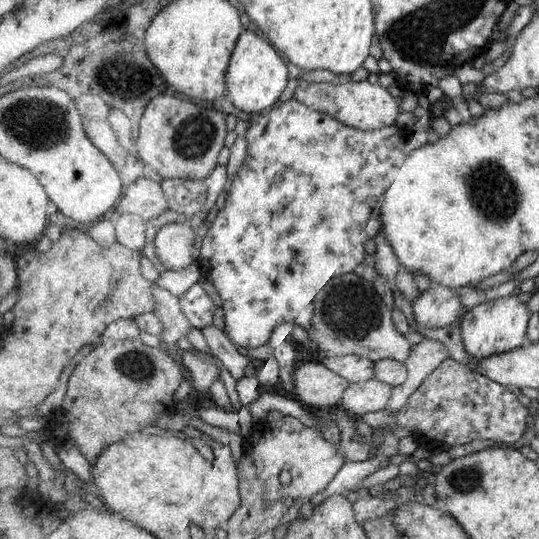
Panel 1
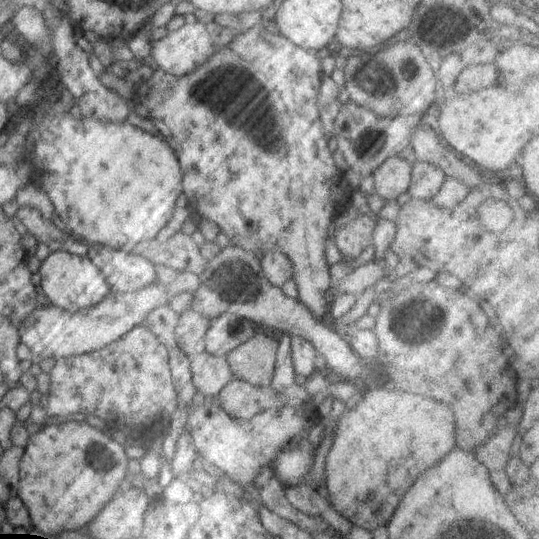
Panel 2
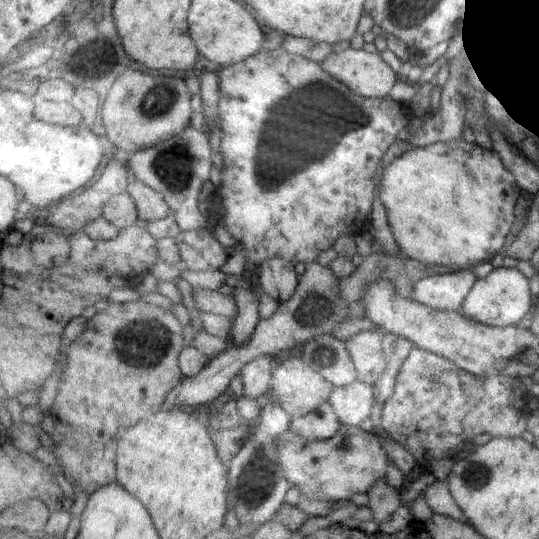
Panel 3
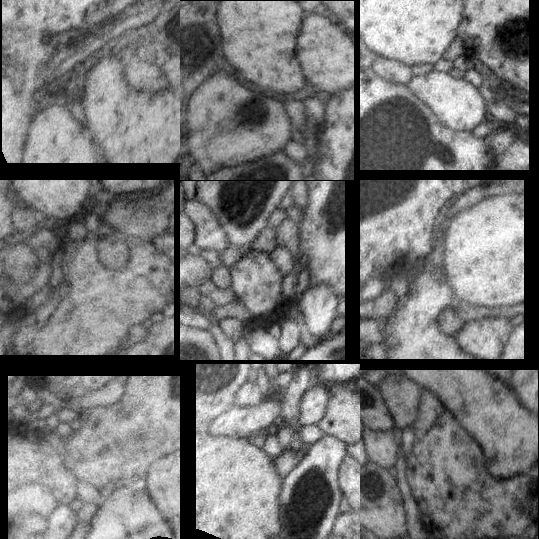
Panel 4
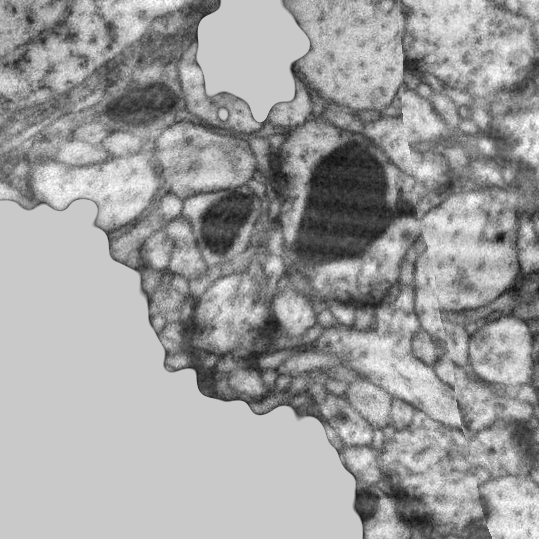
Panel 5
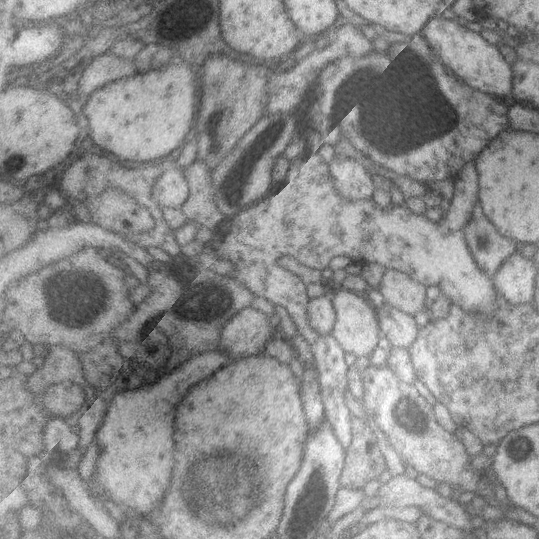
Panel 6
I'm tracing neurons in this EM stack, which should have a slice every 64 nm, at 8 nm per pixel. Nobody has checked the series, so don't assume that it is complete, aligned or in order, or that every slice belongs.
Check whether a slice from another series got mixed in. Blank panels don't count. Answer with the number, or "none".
none

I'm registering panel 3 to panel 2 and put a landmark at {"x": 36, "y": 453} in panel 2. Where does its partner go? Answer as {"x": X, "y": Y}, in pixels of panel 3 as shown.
{"x": 536, "y": 471}

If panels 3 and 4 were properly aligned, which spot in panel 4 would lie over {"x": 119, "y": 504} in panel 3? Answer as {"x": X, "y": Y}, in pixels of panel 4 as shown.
{"x": 139, "y": 517}

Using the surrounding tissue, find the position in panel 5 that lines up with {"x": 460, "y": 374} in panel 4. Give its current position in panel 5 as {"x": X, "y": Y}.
{"x": 425, "y": 386}

